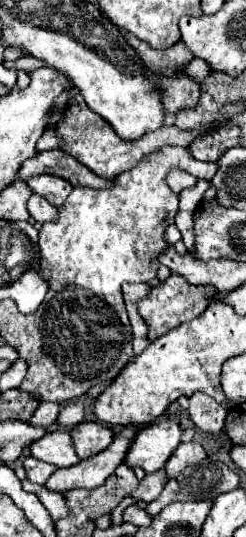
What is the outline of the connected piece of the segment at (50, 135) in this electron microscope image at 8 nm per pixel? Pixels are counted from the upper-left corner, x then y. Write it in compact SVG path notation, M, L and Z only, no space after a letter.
M47 129L41 135L41 139L37 141L37 151L47 151L47 149L55 149L55 147L59 147L59 137L55 135L53 129Z

